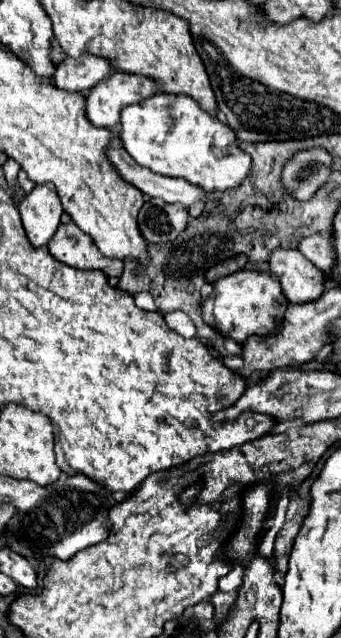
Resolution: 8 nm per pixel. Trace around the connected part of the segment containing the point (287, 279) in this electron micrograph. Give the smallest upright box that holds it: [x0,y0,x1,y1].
[270,249,324,303]

